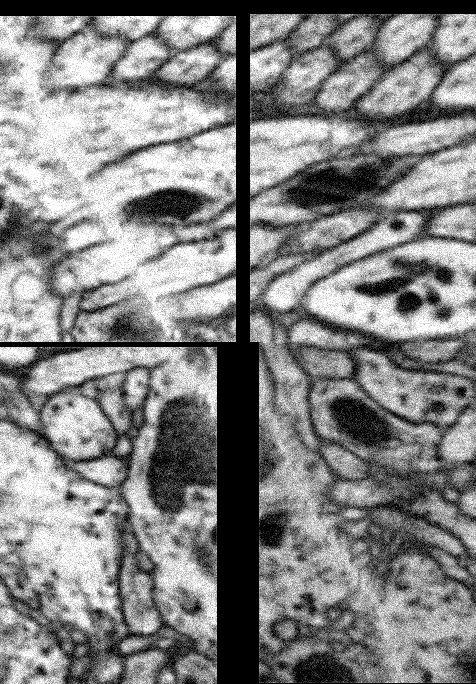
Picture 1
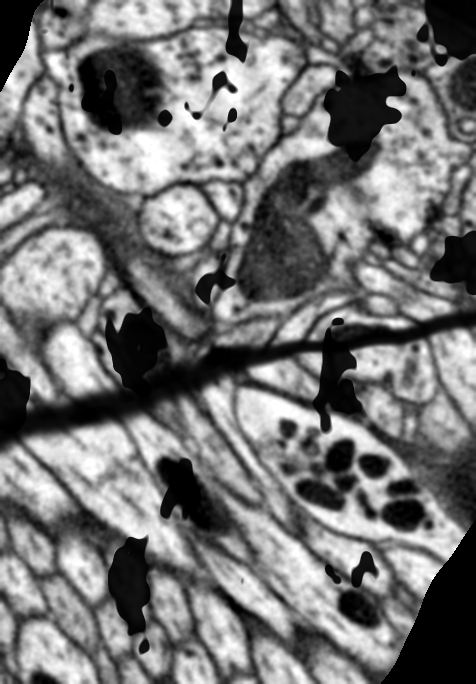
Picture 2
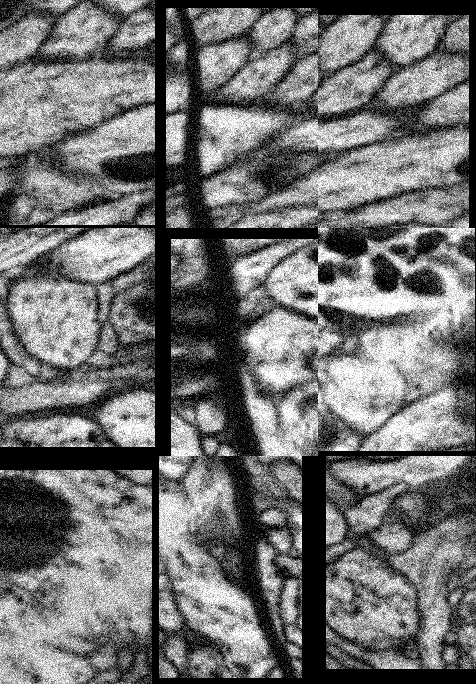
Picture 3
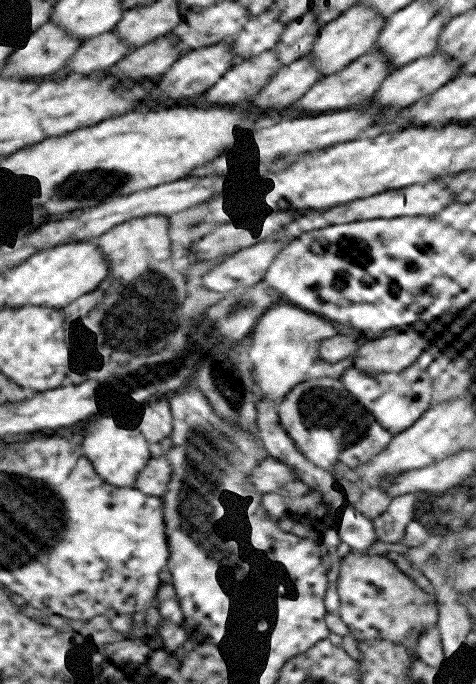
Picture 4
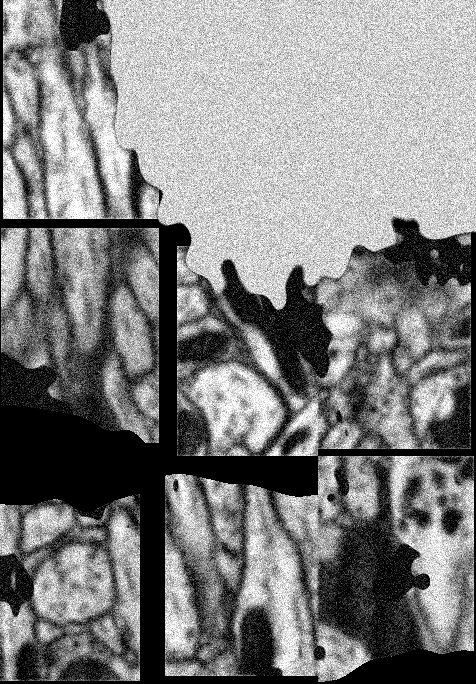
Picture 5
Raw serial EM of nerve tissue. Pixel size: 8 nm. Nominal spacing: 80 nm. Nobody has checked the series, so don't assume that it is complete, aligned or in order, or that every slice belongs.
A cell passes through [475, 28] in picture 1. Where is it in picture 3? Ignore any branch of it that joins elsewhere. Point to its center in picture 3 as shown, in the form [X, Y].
[412, 34]

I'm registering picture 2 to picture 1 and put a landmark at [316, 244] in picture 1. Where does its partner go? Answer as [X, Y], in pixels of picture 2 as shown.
[227, 455]

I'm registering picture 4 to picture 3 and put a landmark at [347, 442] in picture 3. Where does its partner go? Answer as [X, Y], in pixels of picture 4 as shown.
[383, 437]

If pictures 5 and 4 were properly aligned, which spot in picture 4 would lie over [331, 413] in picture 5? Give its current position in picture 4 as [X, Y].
[340, 549]

